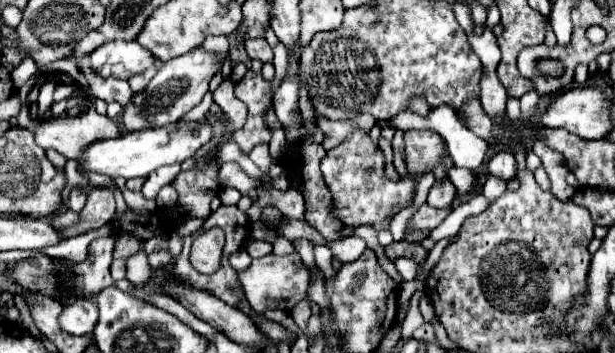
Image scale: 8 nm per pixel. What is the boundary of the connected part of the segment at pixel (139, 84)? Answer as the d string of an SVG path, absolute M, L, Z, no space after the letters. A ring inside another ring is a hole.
M151 67L151 69L147 69L145 73L139 73L139 75L133 75L131 79L129 79L129 85L131 85L131 89L135 91L135 93L141 93L147 85L149 85L149 81L153 79L153 75L157 73L157 67Z

